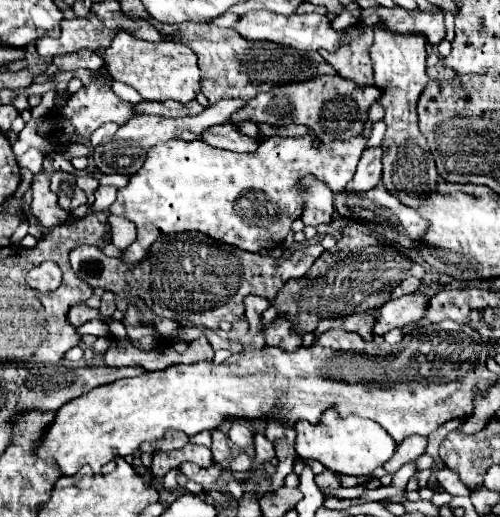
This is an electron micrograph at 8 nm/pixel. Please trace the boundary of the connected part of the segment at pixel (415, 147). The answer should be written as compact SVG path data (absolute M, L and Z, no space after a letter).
M374 25L376 39L370 47L370 57L374 63L374 83L378 89L382 89L380 105L384 107L384 123L386 123L386 135L382 141L382 185L406 207L418 209L428 199L428 191L438 187L438 171L434 157L428 149L426 137L418 129L418 113L416 105L420 99L420 93L428 85L426 75L426 39L420 35L394 35L384 33L380 25Z

